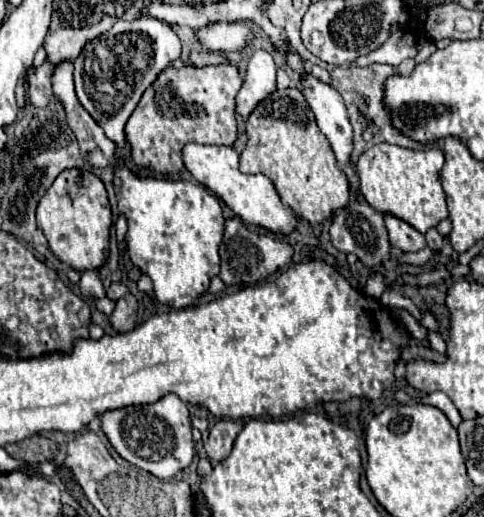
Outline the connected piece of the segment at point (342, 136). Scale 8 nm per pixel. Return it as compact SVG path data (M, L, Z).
M308 74L306 80L302 82L302 92L304 92L304 96L306 96L306 100L308 100L308 104L310 104L312 112L314 112L314 116L316 116L316 122L318 122L320 132L322 132L322 134L330 140L330 144L332 144L332 150L334 150L334 154L336 154L336 160L338 160L340 170L348 176L348 182L350 182L352 190L356 192L356 196L360 196L360 190L358 190L360 180L358 180L358 176L356 176L354 166L350 164L350 154L352 154L352 124L350 124L350 120L348 120L348 112L346 112L346 104L344 104L344 100L342 100L342 96L340 96L332 86L328 86L328 84L316 80L316 78L310 76L310 74Z

